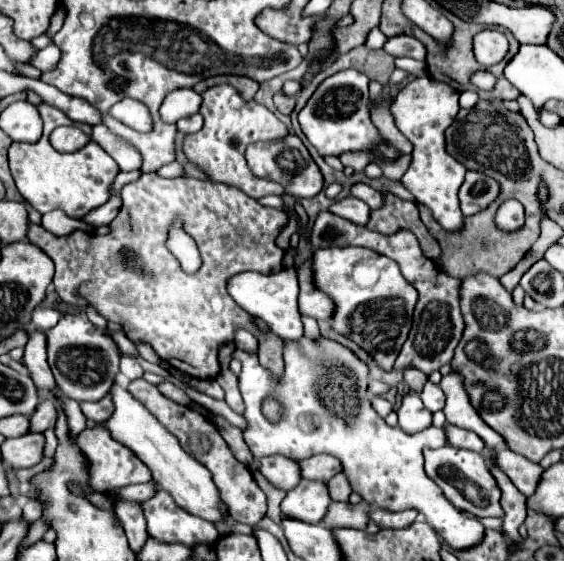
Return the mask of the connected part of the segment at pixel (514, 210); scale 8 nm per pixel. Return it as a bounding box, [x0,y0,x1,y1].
[495,200,523,232]

